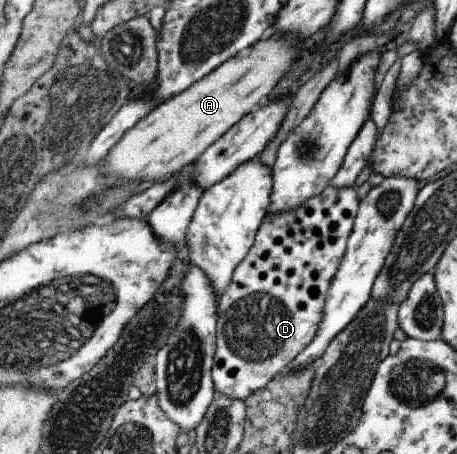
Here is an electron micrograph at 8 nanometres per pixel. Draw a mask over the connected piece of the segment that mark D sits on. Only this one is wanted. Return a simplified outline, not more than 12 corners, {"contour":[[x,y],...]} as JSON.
{"contour":[[363,200],[269,212],[219,297],[217,393],[315,341]]}

